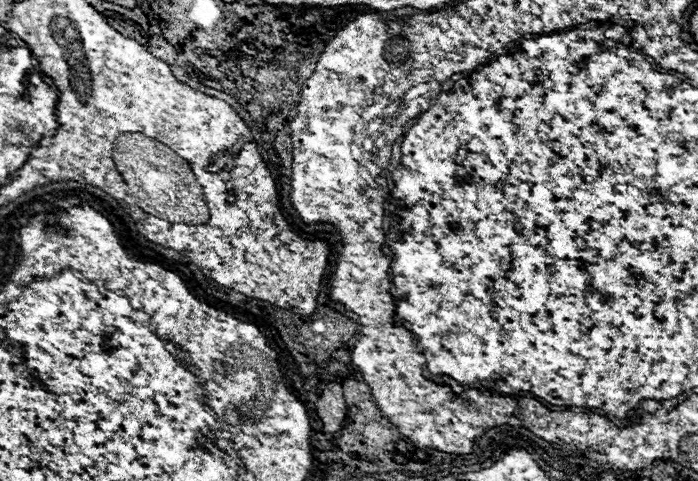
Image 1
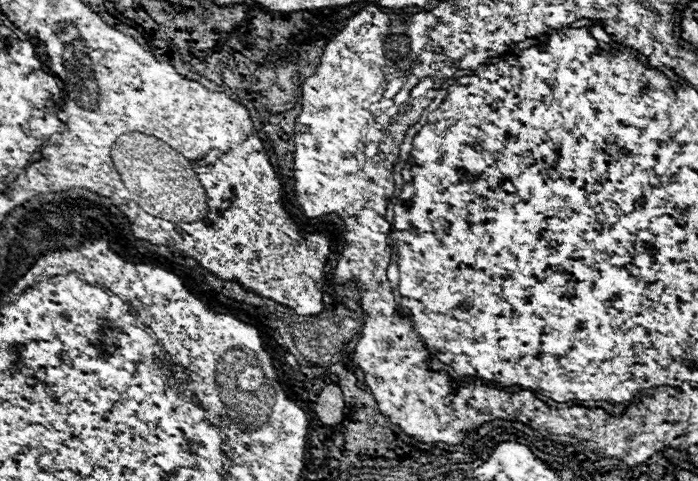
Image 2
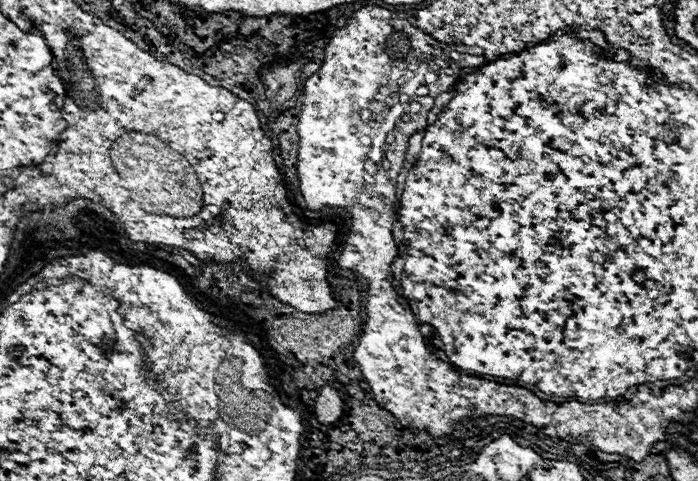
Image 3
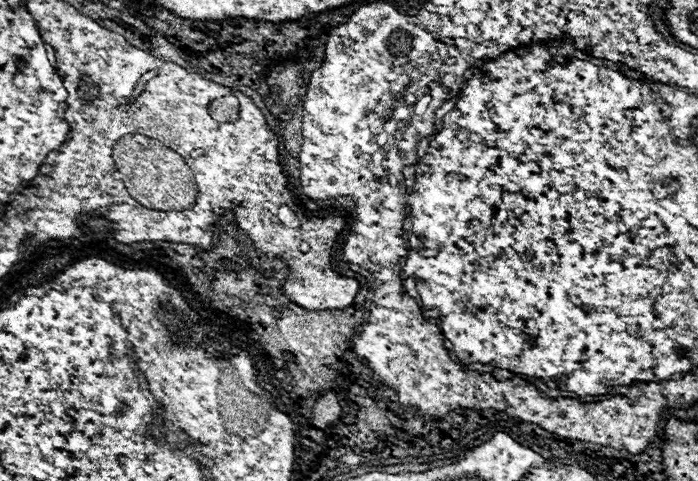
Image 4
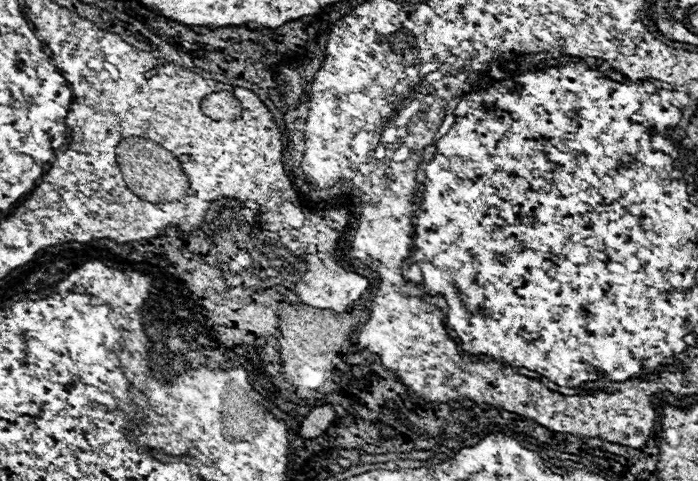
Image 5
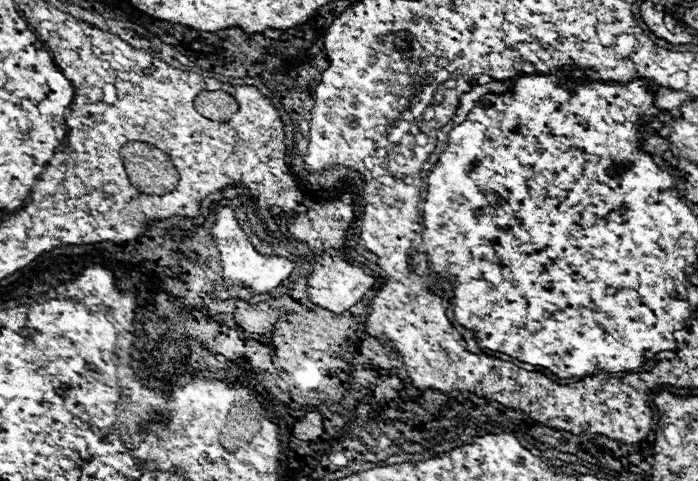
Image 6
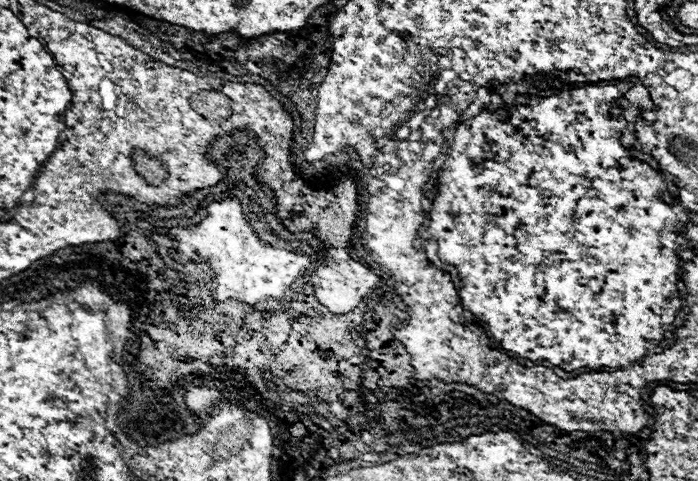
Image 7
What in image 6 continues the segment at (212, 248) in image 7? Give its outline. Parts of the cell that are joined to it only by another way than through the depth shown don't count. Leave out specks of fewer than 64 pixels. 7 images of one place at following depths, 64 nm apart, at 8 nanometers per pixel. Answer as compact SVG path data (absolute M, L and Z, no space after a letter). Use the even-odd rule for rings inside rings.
M216 208L216 222L212 226L212 236L218 240L218 250L220 250L220 258L222 258L222 266L224 266L224 282L226 284L242 282L242 284L252 288L252 294L272 292L298 266L296 262L290 262L290 260L284 260L284 258L266 258L266 256L260 256L252 248L248 236L238 226L238 222L234 218L234 212L230 208Z

